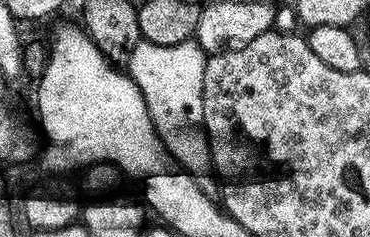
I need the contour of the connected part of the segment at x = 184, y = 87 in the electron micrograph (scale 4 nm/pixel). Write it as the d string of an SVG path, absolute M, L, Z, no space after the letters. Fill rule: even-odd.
M194 41L178 44L175 47L139 42L139 47L130 55L128 74L140 89L153 125L165 146L174 143L182 155L176 161L183 170L190 163L202 163L202 147L207 140L198 143L198 139L190 139L190 135L199 135L203 131L204 121L204 77L208 55L205 55ZM190 159L190 163L185 163Z

